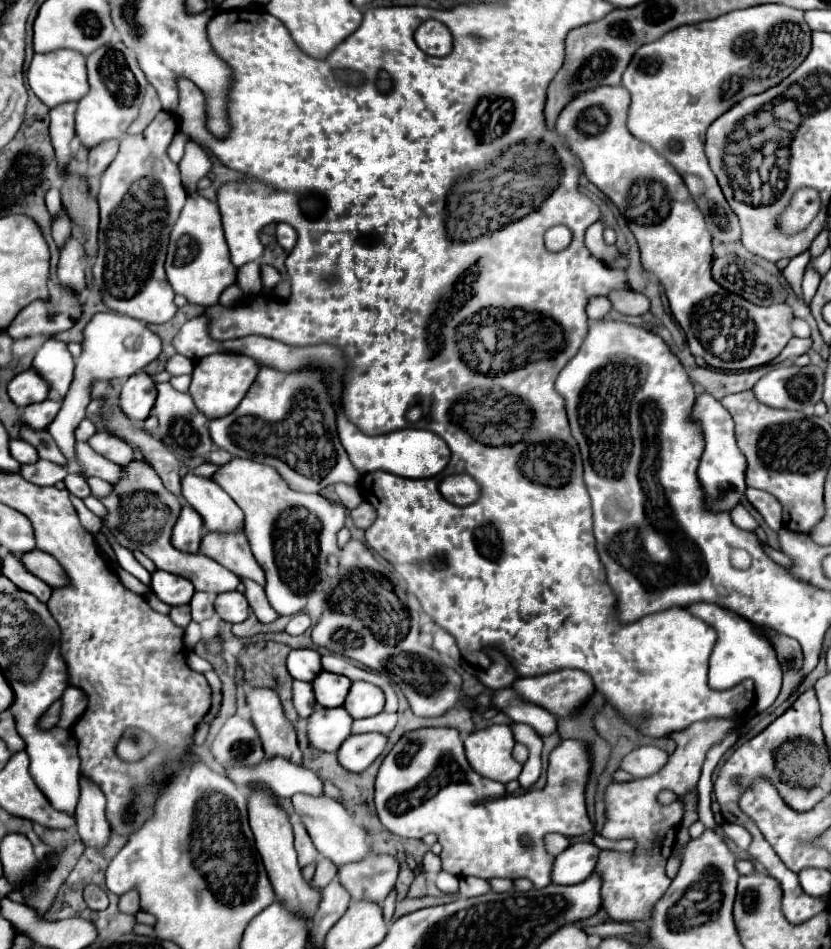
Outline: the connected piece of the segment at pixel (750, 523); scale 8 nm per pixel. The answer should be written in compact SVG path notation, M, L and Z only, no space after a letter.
M737 505L733 511L731 511L731 519L733 523L739 527L739 529L747 529L747 531L755 531L757 529L757 521L747 513L747 509L743 505Z

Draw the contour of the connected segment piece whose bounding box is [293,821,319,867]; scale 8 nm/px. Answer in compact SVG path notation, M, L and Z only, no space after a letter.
M299 821L293 823L293 831L295 831L295 851L299 855L299 865L305 867L307 863L313 863L319 853L315 849L315 845L313 845L307 829Z

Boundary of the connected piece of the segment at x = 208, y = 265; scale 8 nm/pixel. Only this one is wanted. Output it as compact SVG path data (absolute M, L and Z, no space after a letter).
M191 193L187 203L177 219L165 261L167 279L177 295L183 295L189 303L211 307L219 301L219 295L225 287L233 285L237 279L237 267L229 259L229 249L223 237L219 205L201 197L199 193Z

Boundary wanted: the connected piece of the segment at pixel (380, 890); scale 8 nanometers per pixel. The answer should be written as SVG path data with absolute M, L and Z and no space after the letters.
M369 855L363 861L347 863L337 869L339 883L355 901L383 903L395 885L399 863L391 855Z

